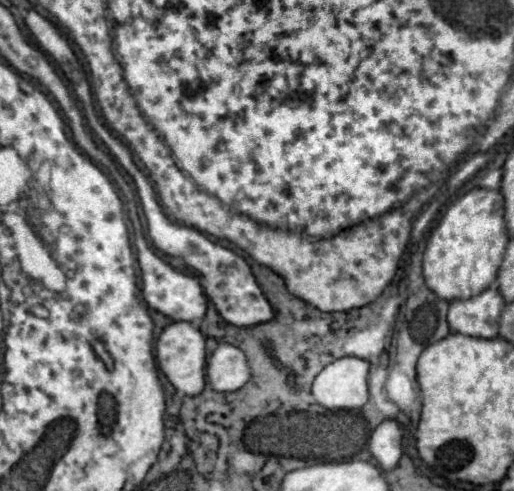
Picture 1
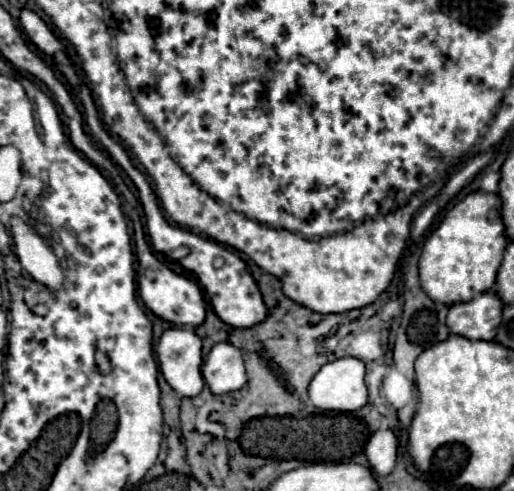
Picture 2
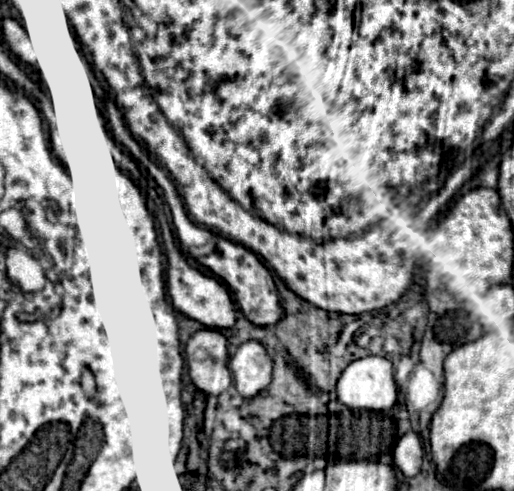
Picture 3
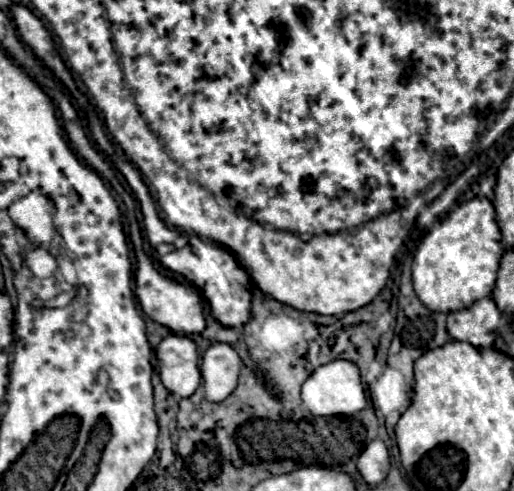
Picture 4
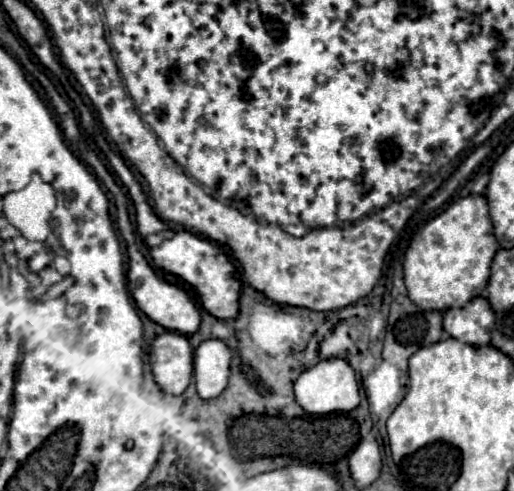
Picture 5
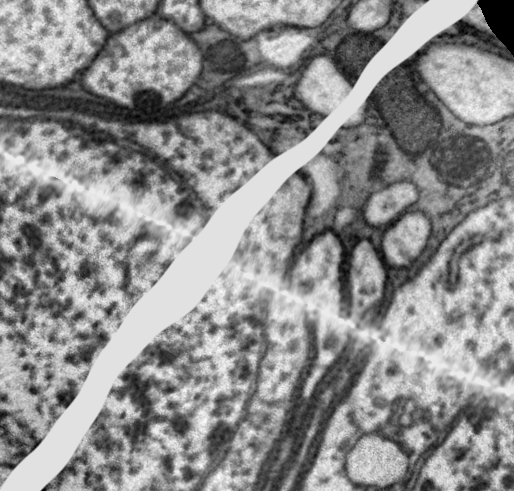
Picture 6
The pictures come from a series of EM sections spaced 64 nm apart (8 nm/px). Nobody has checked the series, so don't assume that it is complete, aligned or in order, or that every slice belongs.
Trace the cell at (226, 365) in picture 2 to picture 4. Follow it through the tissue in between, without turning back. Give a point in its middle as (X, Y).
(221, 367)

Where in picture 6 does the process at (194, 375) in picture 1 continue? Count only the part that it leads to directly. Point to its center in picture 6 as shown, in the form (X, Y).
(403, 241)

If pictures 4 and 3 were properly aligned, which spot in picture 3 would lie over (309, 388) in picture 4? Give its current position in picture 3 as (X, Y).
(340, 385)

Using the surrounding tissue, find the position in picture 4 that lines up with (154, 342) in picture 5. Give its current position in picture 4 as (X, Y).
(159, 347)

